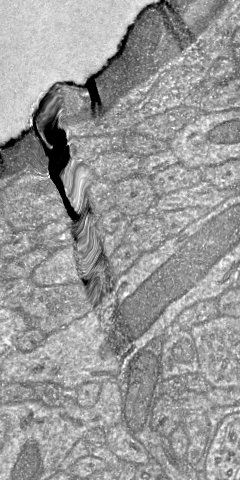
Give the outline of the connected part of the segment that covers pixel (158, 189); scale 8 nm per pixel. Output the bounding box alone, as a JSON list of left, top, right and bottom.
[151,163,203,197]

